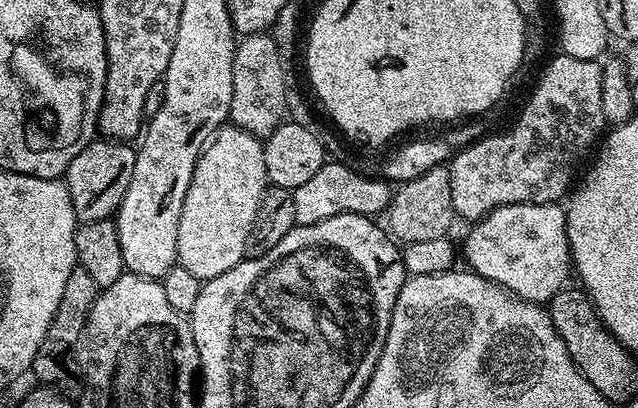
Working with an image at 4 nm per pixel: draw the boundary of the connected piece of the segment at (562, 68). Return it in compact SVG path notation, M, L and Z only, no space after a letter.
M563 52L557 55L557 58L549 60L548 67L541 72L540 79L537 80L536 87L533 88L532 95L529 96L528 103L525 104L520 119L513 124L512 130L506 131L505 134L496 134L493 138L484 138L481 142L466 147L461 154L459 151L451 159L448 166L450 200L454 200L454 208L461 219L479 220L492 210L497 210L499 206L515 202L559 203L569 193L577 177L576 165L587 156L592 145L597 145L606 126L602 112L604 68L599 61L574 60L574 56Z

